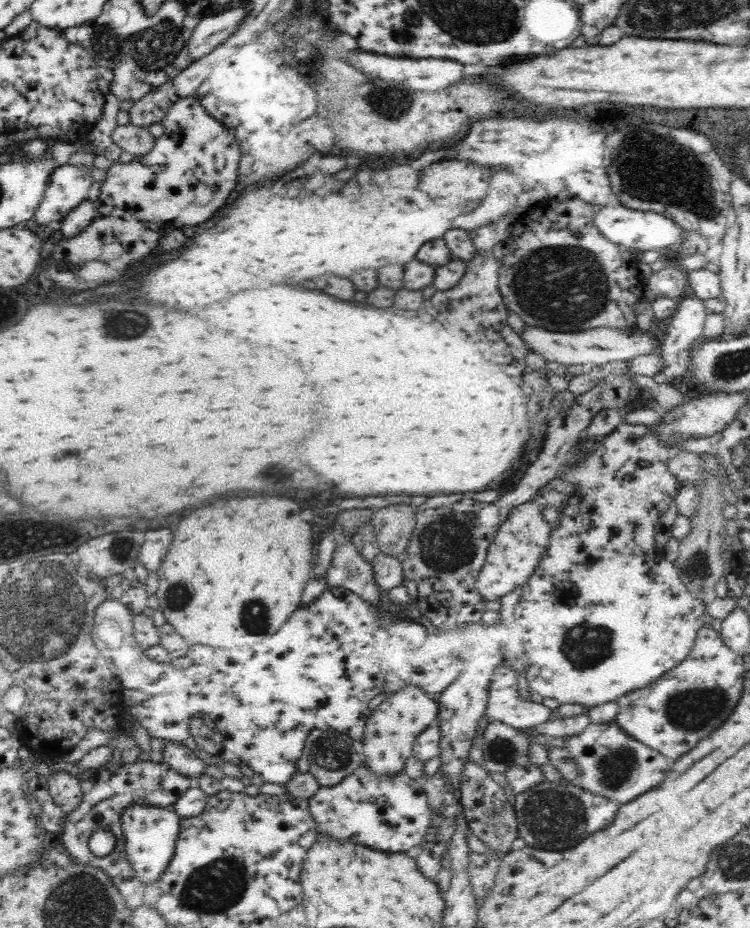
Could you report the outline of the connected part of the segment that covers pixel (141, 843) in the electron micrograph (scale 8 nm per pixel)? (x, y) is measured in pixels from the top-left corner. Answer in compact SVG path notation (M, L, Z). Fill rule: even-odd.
M152 805L127 806L122 813L121 829L125 838L125 853L135 877L153 892L156 882L167 871L175 853L181 818L171 808Z

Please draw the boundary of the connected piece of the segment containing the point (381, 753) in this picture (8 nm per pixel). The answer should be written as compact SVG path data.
M395 681L390 690L372 705L372 712L364 724L361 750L363 762L376 776L394 776L403 773L407 758L413 757L416 737L437 722L437 697L429 695L416 685Z

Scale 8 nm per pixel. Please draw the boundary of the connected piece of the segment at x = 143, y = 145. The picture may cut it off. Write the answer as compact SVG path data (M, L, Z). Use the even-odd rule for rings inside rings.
M122 117L112 132L114 142L132 157L148 155L155 145L156 135L155 129L136 126Z

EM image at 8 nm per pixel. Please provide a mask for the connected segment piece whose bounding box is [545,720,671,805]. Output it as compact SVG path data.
M615 720L591 722L584 730L557 743L545 743L545 748L555 756L558 767L569 773L575 786L620 805L659 786L671 763L664 754L624 732Z

